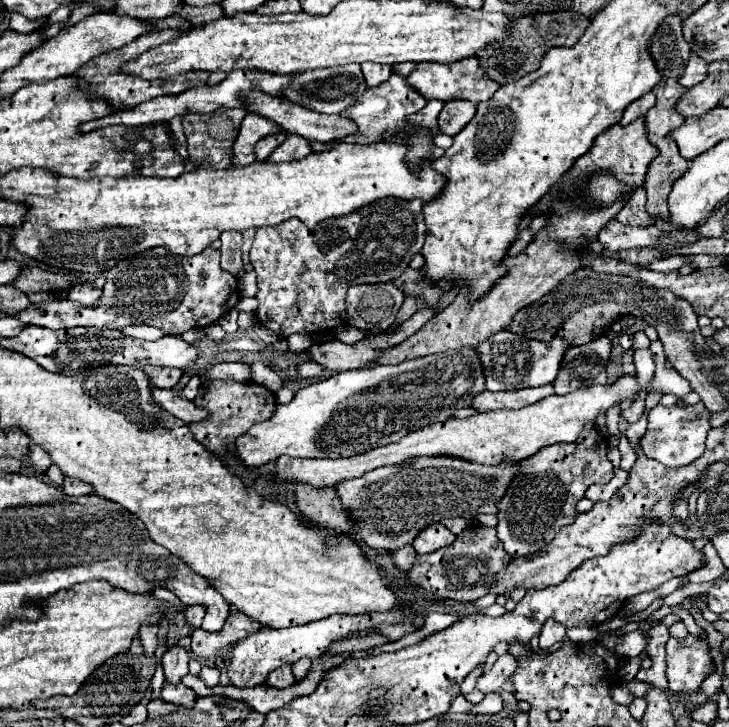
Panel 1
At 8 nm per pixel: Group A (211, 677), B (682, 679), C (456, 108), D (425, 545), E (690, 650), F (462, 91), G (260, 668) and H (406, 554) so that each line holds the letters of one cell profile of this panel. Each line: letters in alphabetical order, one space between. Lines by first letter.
A
B E
C
D
F
G
H

